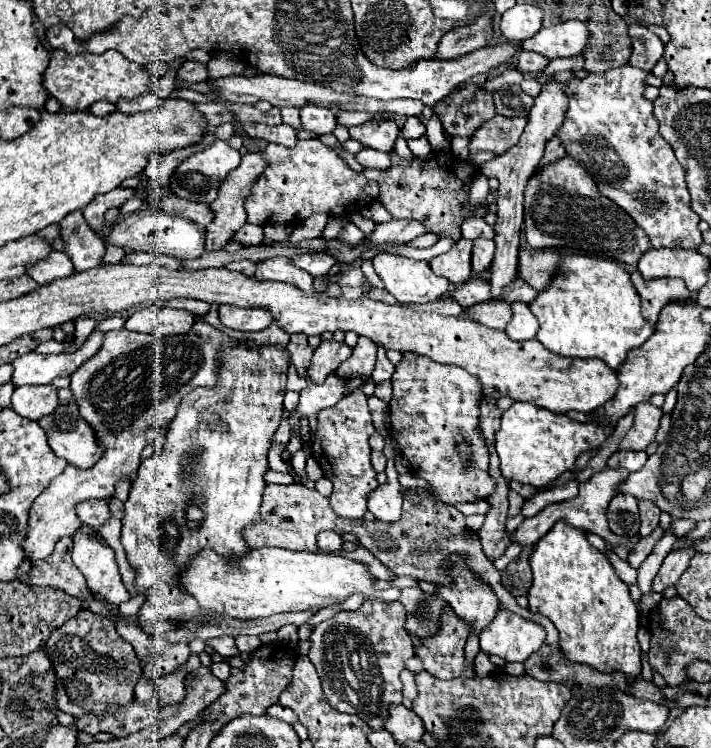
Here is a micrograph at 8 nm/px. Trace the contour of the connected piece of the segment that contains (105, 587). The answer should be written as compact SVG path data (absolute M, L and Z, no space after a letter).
M84 524L78 528L72 540L72 560L84 574L90 590L98 592L114 606L126 602L130 592L122 584L114 550L98 536L94 528L86 528Z

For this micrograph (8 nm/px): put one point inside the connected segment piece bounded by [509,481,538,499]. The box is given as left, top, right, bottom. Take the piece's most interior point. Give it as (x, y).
(527, 491)

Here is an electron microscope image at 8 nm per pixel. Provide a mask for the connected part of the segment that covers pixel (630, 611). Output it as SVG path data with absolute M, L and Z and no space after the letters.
M558 520L534 546L530 566L534 574L528 592L530 610L552 620L560 632L560 648L566 658L590 664L600 672L620 670L628 680L634 680L640 674L640 646L636 640L638 608L608 556L590 546L586 532Z

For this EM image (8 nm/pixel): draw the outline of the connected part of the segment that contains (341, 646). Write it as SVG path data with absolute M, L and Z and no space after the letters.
M366 600L356 612L340 610L330 620L318 624L310 634L308 658L318 670L328 704L338 712L362 716L362 720L366 720L366 724L372 730L382 730L386 716L390 716L388 706L402 702L400 672L404 670L404 662L414 656L412 638L404 630L404 618L406 618L406 610L402 608L400 602L388 604L378 600Z

